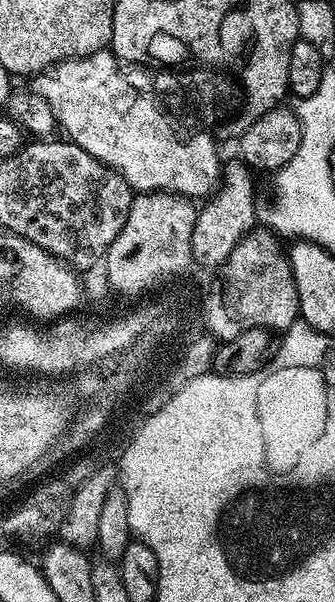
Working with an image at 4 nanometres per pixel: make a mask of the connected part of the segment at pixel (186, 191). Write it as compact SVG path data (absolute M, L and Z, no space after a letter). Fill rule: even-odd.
M103 50L100 52L94 52L90 56L84 56L77 60L63 61L61 64L57 65L56 73L58 72L58 76L50 76L54 74L39 75L37 79L33 81L32 88L33 91L39 92L40 95L46 99L48 106L52 106L52 114L54 115L57 127L61 129L61 131L63 128L63 130L67 132L63 133L69 137L72 143L76 146L80 146L88 154L92 154L92 158L96 158L98 161L100 161L100 163L107 164L108 167L116 169L116 171L118 171L119 174L129 182L135 193L141 194L144 192L172 192L187 198L199 198L198 196L206 195L206 197L209 197L211 193L213 193L215 189L219 187L220 181L224 175L223 161L218 161L218 148L216 145L214 145L213 138L210 137L213 135L211 135L209 131L198 130L195 131L195 136L177 136L177 134L174 133L175 121L171 119L171 117L167 115L165 111L163 111L163 109L160 107L160 104L160 109L158 109L157 102L154 101L148 93L141 92L141 90L138 88L133 88L133 86L130 85L129 78L126 77L124 73L122 73L121 67L123 68L123 65L120 63L118 57L114 55L113 51Z

